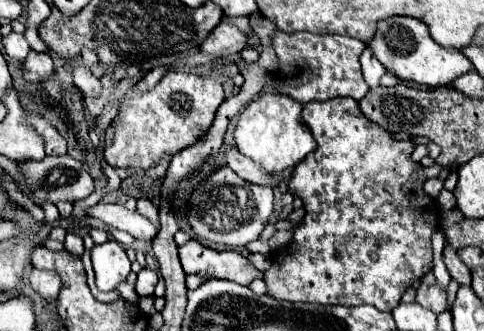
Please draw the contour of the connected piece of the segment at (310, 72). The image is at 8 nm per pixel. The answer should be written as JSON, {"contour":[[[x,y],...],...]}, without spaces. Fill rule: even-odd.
{"contour":[[[276,30],[272,34],[272,48],[276,52],[280,72],[274,78],[274,86],[280,94],[290,96],[294,102],[300,102],[302,106],[312,100],[322,102],[336,96],[350,96],[354,100],[360,100],[368,92],[368,84],[362,78],[358,62],[360,50],[364,50],[364,42],[356,38],[310,32],[286,34]]]}

